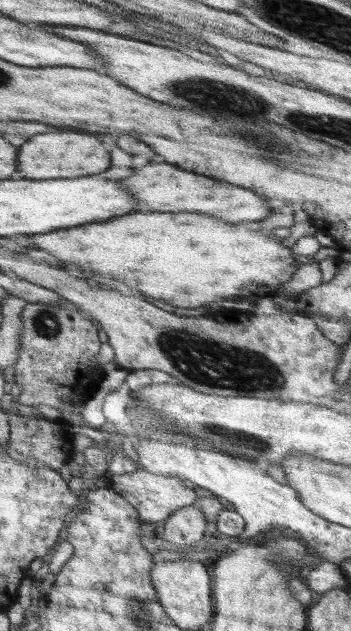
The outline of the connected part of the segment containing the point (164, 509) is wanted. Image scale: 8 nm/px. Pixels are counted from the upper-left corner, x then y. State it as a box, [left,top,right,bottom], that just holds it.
[107,467,196,525]

